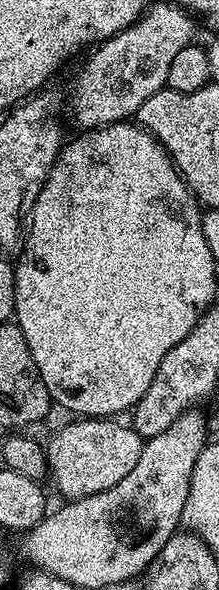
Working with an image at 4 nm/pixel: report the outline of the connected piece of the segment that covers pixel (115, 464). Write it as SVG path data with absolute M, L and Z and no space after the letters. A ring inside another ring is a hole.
M81 417L64 426L52 439L47 439L48 472L50 482L56 485L61 499L85 498L98 492L106 492L106 488L114 488L118 480L126 480L126 476L138 464L138 456L142 456L145 439L140 437L131 425L120 423L120 420L108 418Z

